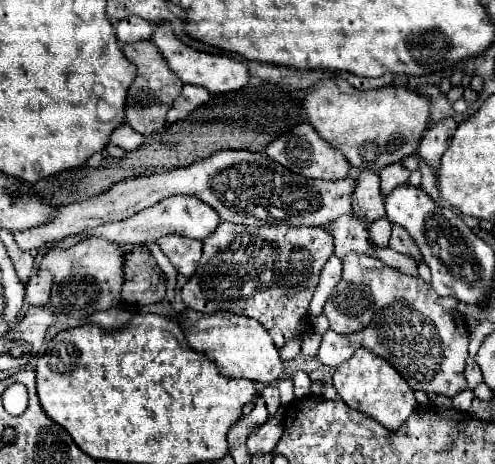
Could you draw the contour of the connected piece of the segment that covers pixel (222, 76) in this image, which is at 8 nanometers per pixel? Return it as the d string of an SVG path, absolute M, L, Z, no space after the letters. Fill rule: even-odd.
M169 23L167 25L157 25L153 43L161 49L163 57L169 63L169 67L173 67L173 71L179 75L179 79L183 83L201 85L209 93L229 93L229 91L237 91L237 89L243 89L249 83L249 69L247 69L247 63L245 61L239 61L239 59L227 57L227 55L215 55L215 53L195 51L195 49L187 47L185 43L181 43L173 35Z

